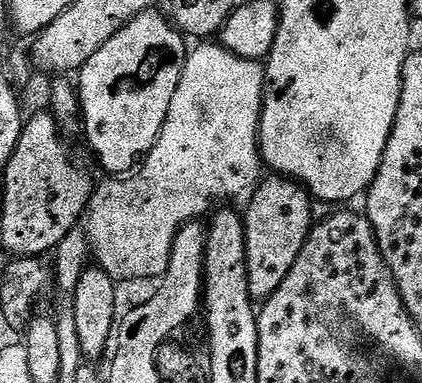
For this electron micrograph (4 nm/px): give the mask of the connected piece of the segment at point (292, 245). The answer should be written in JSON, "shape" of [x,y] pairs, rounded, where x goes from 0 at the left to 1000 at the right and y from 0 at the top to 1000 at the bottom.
{"shape":[[[642,454],[592,504],[592,522],[595,535],[576,564],[585,723],[597,786],[621,789],[661,755],[666,736],[675,736],[694,684],[704,684],[704,663],[713,663],[723,642],[727,614],[742,593],[742,514],[706,470],[682,470],[678,460]]]}

